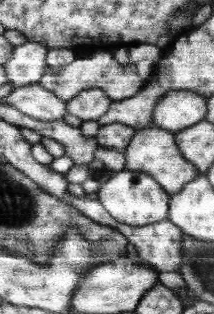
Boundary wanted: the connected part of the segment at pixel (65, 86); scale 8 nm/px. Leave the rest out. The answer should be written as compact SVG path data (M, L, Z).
M103 47L96 49L88 57L77 58L75 61L68 63L63 67L61 73L53 73L51 69L47 69L43 77L38 81L41 87L48 88L60 96L62 100L68 102L73 99L80 91L99 88L107 92L115 101L121 101L135 95L145 85L146 80L141 78L137 72L135 65L121 65L115 58L113 53L107 52Z

